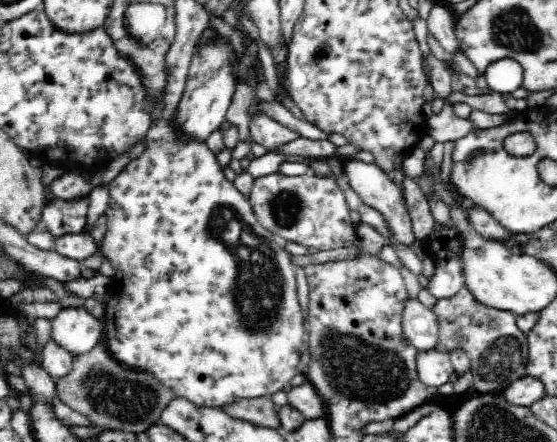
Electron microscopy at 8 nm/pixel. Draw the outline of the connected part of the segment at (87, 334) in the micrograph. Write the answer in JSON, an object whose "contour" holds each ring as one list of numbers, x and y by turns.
{"contour":[[84,306,67,307,52,321,52,339,62,349,74,354,89,352,105,334,103,319,96,319]]}

